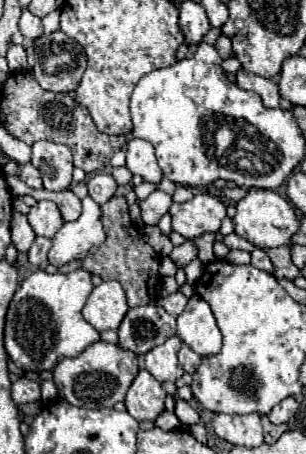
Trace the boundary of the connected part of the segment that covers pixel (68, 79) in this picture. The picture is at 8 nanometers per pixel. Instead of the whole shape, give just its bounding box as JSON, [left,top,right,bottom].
[26,31,86,93]

